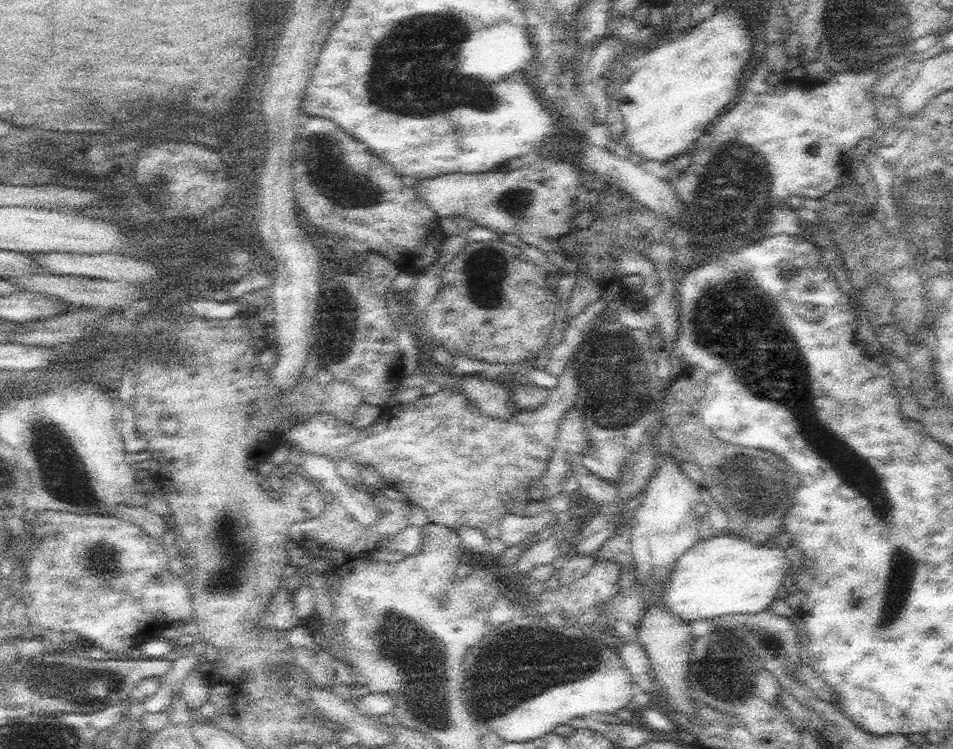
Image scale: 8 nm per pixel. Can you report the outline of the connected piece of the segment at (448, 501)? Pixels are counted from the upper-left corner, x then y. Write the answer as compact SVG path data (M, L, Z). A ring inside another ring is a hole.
M571 360L559 376L559 384L547 396L545 404L537 410L519 410L515 416L511 416L511 420L489 418L463 394L457 394L453 392L453 388L443 386L435 394L423 394L421 398L409 404L397 402L395 406L381 406L377 422L373 422L367 430L357 430L349 424L343 424L333 414L319 412L307 422L295 424L281 438L299 444L303 452L323 454L337 462L355 460L359 468L363 464L371 464L377 470L377 476L387 482L387 486L395 488L397 492L403 492L405 502L411 508L425 510L429 524L447 526L453 532L461 526L469 526L473 530L481 530L491 542L495 538L501 538L499 526L505 512L513 512L519 516L525 514L525 508L531 502L529 490L539 484L547 470L547 462L551 460L553 448L557 444L559 424L563 416L575 406L577 390L577 364L575 360ZM505 494L509 494L507 502L503 502Z

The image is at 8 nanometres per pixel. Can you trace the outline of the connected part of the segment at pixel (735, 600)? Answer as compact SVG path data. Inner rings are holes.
M721 534L689 548L675 564L675 570L669 574L667 584L663 586L663 600L667 608L693 624L697 620L717 620L721 616L745 616L759 614L769 604L779 598L779 590L785 584L787 574L795 572L789 568L785 550L777 544L755 544L745 536Z

